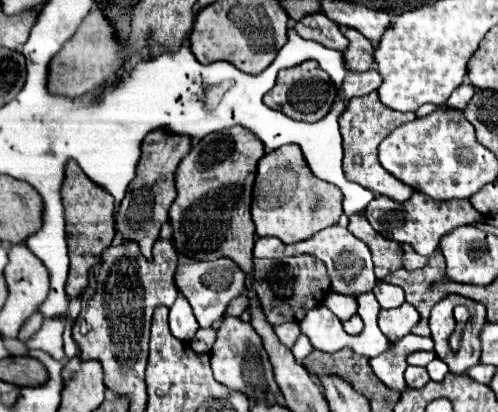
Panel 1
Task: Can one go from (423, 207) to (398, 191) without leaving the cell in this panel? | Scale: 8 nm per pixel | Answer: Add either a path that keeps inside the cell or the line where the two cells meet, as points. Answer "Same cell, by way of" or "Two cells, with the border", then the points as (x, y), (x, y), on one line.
Two cells, with the border (376, 196), (387, 196), (388, 198), (394, 200), (394, 202), (402, 203), (406, 202), (406, 200), (409, 200), (415, 191)

